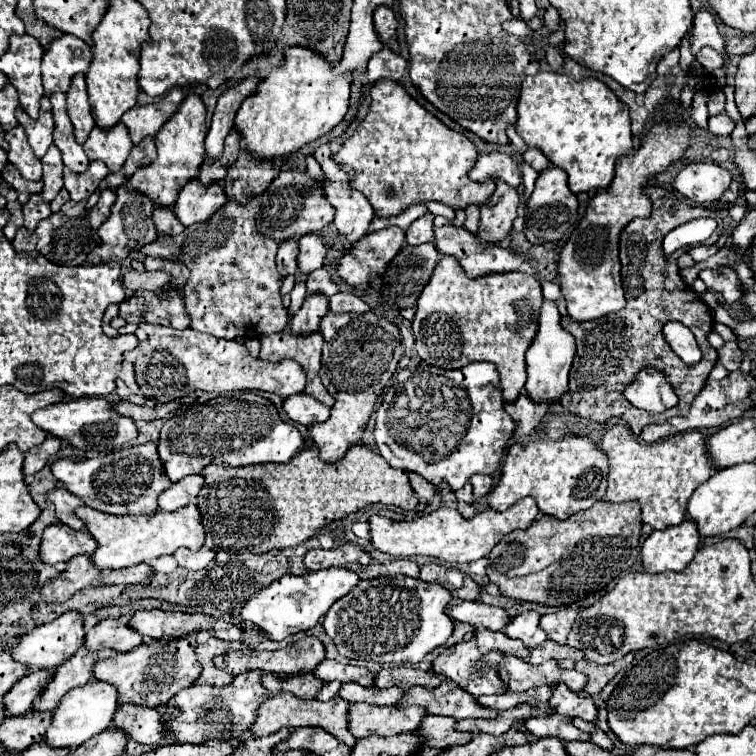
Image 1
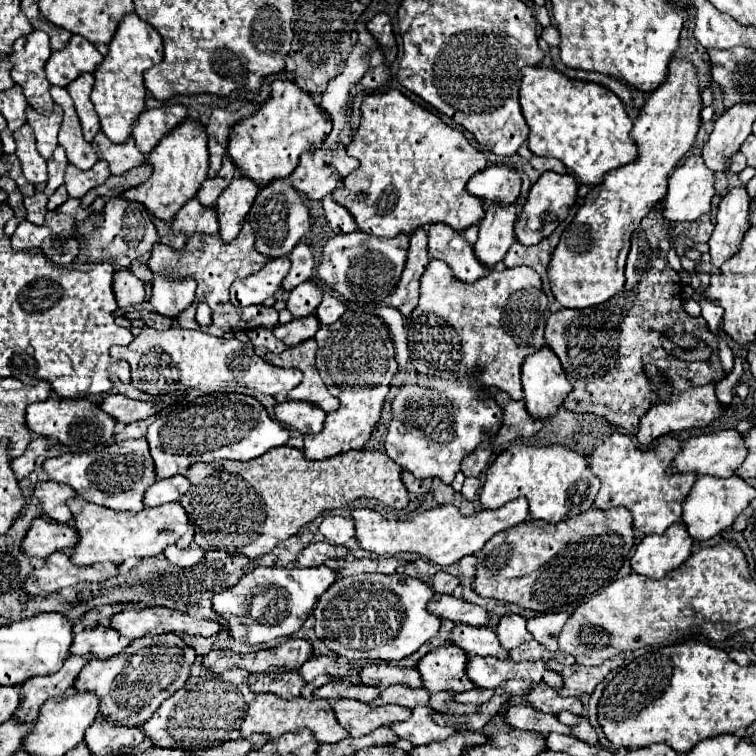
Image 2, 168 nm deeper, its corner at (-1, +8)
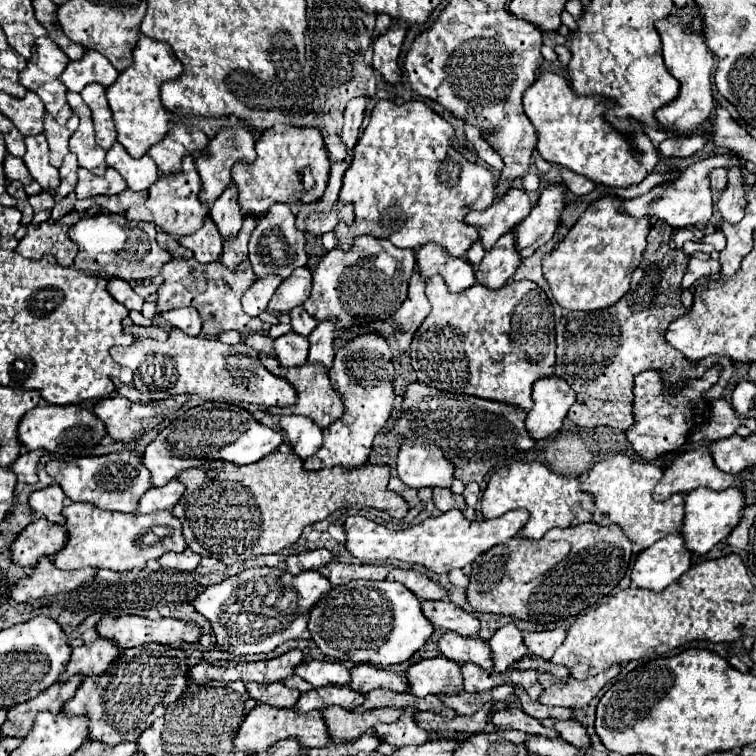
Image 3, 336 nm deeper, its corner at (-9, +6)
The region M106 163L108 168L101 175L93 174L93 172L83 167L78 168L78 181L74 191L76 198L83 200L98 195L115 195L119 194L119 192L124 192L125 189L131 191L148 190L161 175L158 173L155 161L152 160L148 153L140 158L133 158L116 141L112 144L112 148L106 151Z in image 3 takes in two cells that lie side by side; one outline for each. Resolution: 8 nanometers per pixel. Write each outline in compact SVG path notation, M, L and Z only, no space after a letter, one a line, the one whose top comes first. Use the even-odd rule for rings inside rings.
M116 141L112 148L106 151L106 163L108 167L115 168L121 174L127 183L127 189L131 191L148 190L161 175L148 153L140 158L133 158Z
M108 167L104 174L97 175L83 168L78 168L78 181L75 195L79 200L98 195L115 195L124 192L127 183L115 168Z

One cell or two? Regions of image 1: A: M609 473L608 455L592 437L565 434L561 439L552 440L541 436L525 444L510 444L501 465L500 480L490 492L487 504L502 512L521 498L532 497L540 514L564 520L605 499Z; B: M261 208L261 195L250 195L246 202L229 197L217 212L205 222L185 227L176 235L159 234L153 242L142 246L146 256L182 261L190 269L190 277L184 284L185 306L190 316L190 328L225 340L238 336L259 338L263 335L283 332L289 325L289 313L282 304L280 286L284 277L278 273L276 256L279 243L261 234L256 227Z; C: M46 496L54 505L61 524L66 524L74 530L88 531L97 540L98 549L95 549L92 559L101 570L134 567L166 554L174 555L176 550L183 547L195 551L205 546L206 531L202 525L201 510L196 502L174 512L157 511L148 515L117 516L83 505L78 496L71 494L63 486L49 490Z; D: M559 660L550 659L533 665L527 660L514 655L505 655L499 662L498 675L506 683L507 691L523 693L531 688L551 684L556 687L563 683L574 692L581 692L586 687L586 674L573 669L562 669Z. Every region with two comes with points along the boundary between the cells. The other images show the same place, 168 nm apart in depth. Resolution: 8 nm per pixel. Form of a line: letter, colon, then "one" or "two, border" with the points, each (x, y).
A: one
B: one
C: two, border (83, 505), (80, 505), (75, 510), (75, 514), (85, 524), (87, 530)
D: one

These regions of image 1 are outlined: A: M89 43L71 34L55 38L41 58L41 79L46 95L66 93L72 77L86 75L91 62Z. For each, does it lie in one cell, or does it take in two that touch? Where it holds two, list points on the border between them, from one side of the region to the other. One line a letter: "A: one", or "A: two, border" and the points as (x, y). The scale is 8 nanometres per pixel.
A: one

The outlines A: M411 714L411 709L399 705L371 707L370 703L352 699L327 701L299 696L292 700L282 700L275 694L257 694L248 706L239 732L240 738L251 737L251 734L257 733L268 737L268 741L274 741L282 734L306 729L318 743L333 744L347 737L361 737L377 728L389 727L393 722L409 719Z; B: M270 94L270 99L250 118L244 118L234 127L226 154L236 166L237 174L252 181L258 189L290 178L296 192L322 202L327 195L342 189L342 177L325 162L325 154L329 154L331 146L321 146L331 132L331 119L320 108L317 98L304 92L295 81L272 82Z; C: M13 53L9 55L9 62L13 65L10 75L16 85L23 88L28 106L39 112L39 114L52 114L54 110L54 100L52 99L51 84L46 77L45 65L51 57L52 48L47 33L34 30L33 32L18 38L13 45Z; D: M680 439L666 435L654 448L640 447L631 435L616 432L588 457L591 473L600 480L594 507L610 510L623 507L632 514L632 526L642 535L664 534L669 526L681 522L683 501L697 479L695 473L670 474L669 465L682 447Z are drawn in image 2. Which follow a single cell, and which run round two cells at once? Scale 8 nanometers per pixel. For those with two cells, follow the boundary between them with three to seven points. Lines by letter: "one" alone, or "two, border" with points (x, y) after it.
A: two, border (331, 701), (330, 705), (336, 721), (349, 736)
B: two, border (320, 146), (312, 151), (304, 152), (299, 157), (298, 163), (289, 177)
C: one
D: one

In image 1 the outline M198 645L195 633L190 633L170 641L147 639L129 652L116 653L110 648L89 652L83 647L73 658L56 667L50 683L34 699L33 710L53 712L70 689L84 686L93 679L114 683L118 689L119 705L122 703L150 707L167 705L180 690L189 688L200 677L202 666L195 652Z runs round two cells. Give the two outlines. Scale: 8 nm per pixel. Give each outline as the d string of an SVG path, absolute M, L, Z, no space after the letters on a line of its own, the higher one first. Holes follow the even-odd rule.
M195 633L170 641L147 639L129 652L119 652L111 658L98 660L93 668L94 676L101 682L114 683L118 689L119 705L122 703L150 707L167 705L180 690L189 688L200 677L202 666L195 652L198 645Z
M86 647L79 649L67 662L56 667L50 683L34 699L33 710L53 712L70 689L84 686L95 679L94 666L98 660L111 658L115 650L104 648L89 652Z

